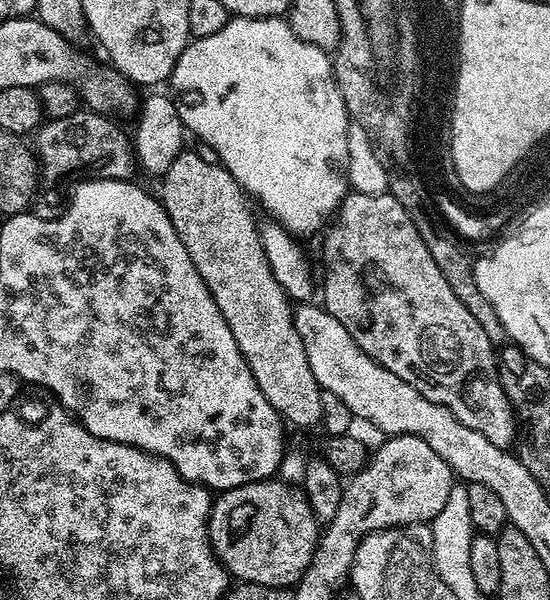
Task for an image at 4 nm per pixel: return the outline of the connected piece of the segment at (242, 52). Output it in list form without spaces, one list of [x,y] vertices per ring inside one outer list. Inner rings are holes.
[[[233,16],[219,34],[211,34],[211,38],[199,38],[184,45],[181,57],[173,62],[173,74],[171,77],[171,97],[178,108],[179,118],[184,127],[194,132],[196,139],[207,143],[216,151],[220,165],[234,176],[235,182],[242,191],[252,199],[257,199],[272,219],[286,228],[289,233],[298,237],[306,238],[312,232],[320,233],[332,221],[337,207],[347,195],[347,177],[345,175],[345,163],[347,162],[346,136],[349,133],[349,111],[341,97],[341,91],[337,85],[337,77],[333,75],[333,60],[330,53],[322,48],[311,46],[298,38],[293,29],[289,27],[284,19],[275,16],[264,16],[263,18],[251,18],[250,16]]]

